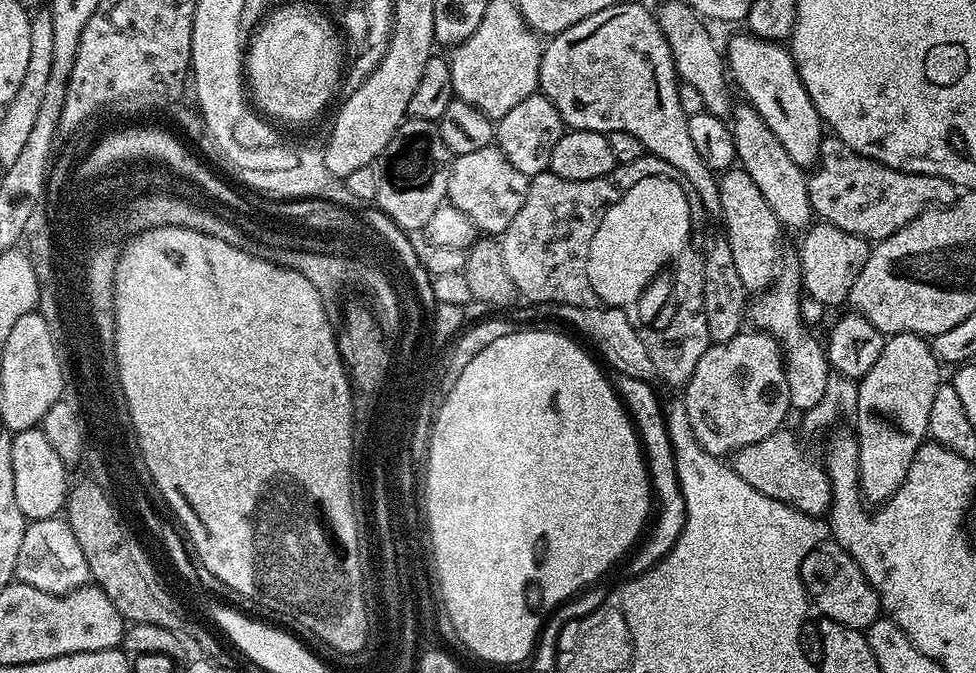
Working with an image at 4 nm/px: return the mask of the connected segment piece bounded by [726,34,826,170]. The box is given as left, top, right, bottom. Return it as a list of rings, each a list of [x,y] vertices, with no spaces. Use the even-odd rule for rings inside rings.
[[[743,34],[736,36],[726,44],[726,67],[731,79],[740,87],[745,101],[774,130],[778,142],[786,146],[786,154],[798,162],[805,170],[811,169],[820,156],[820,144],[826,135],[826,125],[820,119],[814,102],[810,102],[810,94],[806,94],[806,86],[802,86],[802,78],[792,60],[791,51],[783,43],[771,40],[759,40],[757,36]]]

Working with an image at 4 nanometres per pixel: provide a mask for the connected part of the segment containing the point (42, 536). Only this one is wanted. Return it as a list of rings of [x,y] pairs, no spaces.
[[[51,516],[45,520],[29,520],[25,523],[22,546],[18,546],[15,579],[55,596],[64,596],[89,583],[86,554],[82,554],[82,546],[78,546],[78,538],[74,538],[74,530],[70,530],[67,519]]]

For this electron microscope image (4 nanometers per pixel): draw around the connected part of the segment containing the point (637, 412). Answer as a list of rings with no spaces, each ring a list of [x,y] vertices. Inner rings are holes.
[[[617,375],[615,379],[616,395],[620,397],[639,435],[642,451],[648,465],[650,487],[658,501],[658,508],[660,504],[660,517],[657,518],[656,525],[654,525],[654,520],[654,523],[647,529],[646,535],[639,541],[638,547],[631,553],[630,559],[627,561],[627,564],[629,563],[627,575],[634,577],[650,571],[658,561],[666,558],[666,554],[670,554],[670,550],[676,545],[682,530],[686,526],[686,502],[674,466],[674,450],[670,446],[670,438],[666,430],[662,400],[656,397],[656,392],[651,388],[650,385],[652,384],[648,380],[639,380],[624,375]]]

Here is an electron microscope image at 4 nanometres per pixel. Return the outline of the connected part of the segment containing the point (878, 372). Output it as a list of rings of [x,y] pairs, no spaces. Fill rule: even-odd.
[[[903,332],[885,339],[878,362],[859,381],[854,435],[858,446],[860,494],[869,505],[884,504],[896,493],[910,470],[910,462],[914,462],[914,454],[925,443],[930,406],[942,382],[940,368],[941,361],[936,359],[925,337]]]

